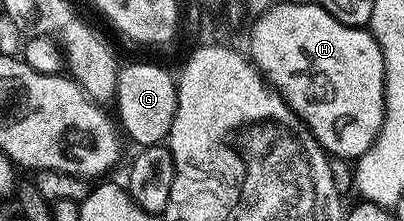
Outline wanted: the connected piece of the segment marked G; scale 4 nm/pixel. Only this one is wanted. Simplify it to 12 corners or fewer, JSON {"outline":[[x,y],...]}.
{"outline":[[150,62],[118,71],[117,121],[135,147],[165,143],[175,75]]}

